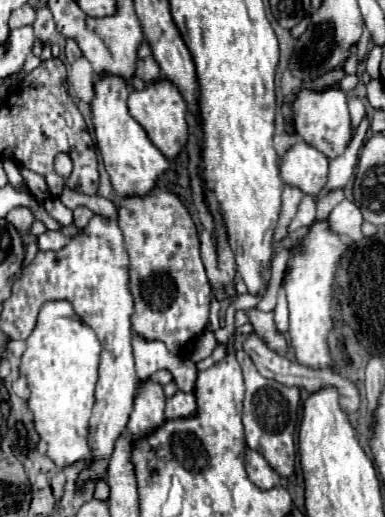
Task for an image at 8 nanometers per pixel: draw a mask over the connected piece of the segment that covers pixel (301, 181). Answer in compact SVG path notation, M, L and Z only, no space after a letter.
M297 142L281 156L279 170L283 182L301 188L303 194L317 196L327 184L329 160L317 148Z

